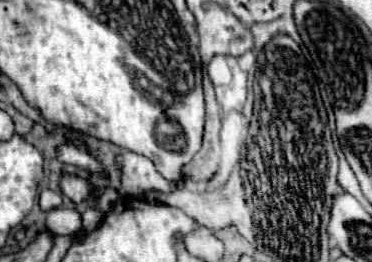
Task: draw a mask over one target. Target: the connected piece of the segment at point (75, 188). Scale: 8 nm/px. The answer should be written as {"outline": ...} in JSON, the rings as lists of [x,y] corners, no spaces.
{"outline":[[[63,174],[63,178],[61,178],[61,190],[63,190],[63,194],[69,196],[75,204],[79,204],[79,202],[87,200],[89,184],[87,184],[87,180],[83,180],[83,178]]]}

